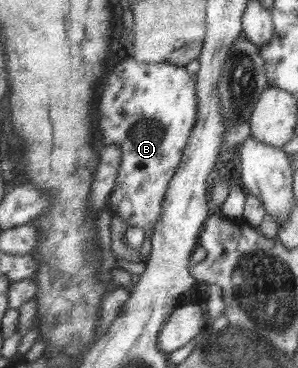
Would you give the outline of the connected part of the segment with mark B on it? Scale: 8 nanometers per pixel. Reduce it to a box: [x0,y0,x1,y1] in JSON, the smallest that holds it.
[98,56,198,259]

